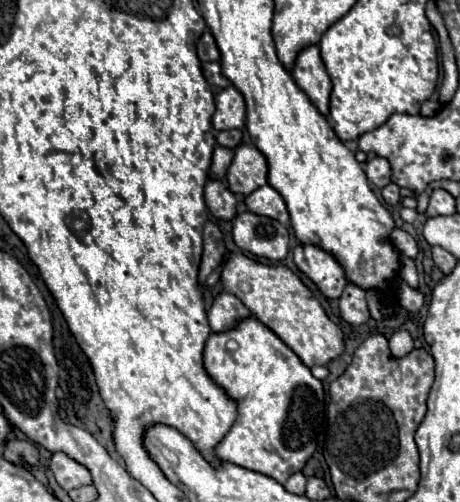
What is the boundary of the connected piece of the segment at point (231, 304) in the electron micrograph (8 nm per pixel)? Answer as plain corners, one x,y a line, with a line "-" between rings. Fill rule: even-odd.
220,291
208,311
208,321
212,331
226,331
248,315
250,315
248,307
236,295

